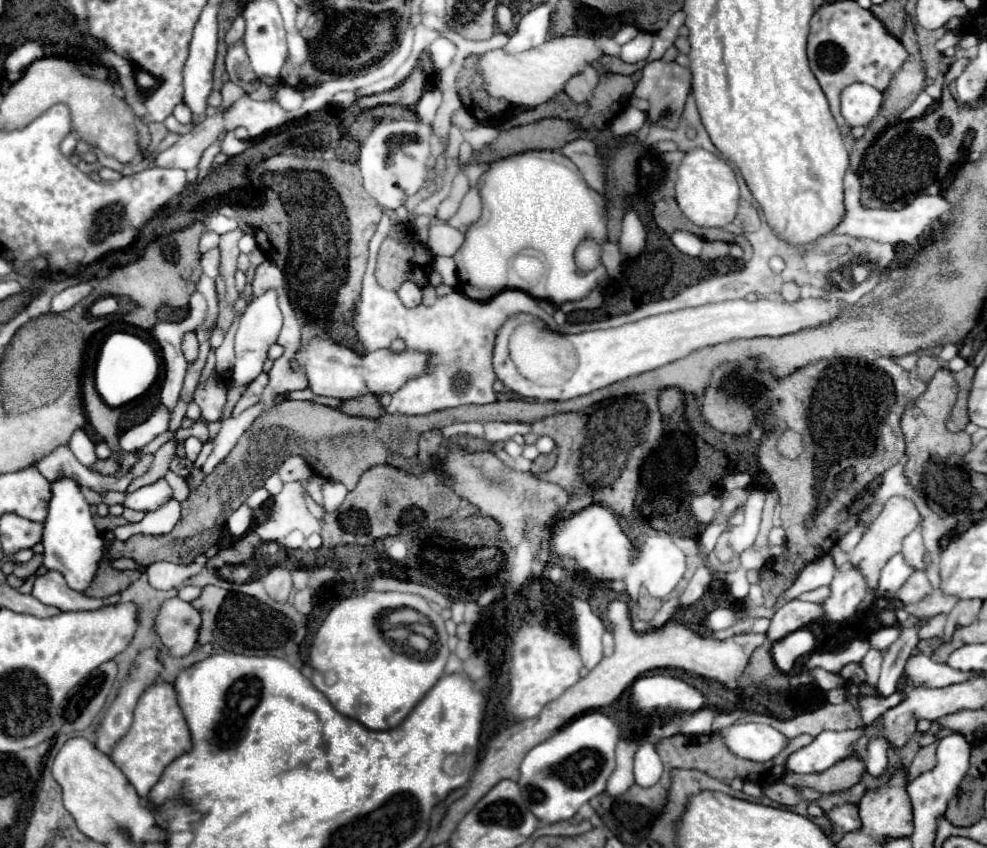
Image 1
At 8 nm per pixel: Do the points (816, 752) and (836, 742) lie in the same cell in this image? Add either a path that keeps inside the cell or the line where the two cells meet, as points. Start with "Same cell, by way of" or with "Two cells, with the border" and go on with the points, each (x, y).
Same cell, by way of (826, 751)

